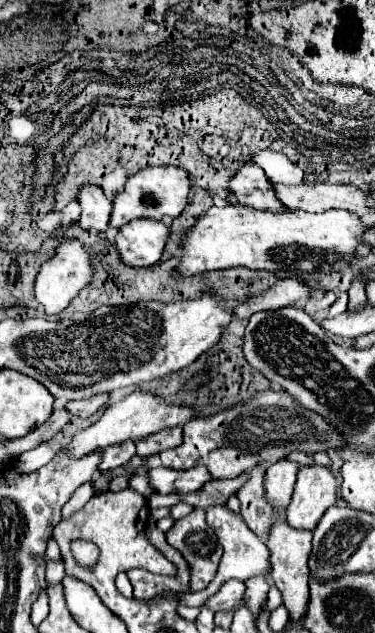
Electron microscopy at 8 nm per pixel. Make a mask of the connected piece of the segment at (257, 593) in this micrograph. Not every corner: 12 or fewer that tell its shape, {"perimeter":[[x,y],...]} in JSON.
{"perimeter":[[254,575],[246,581],[244,601],[258,617],[258,601],[270,589],[268,575]]}

